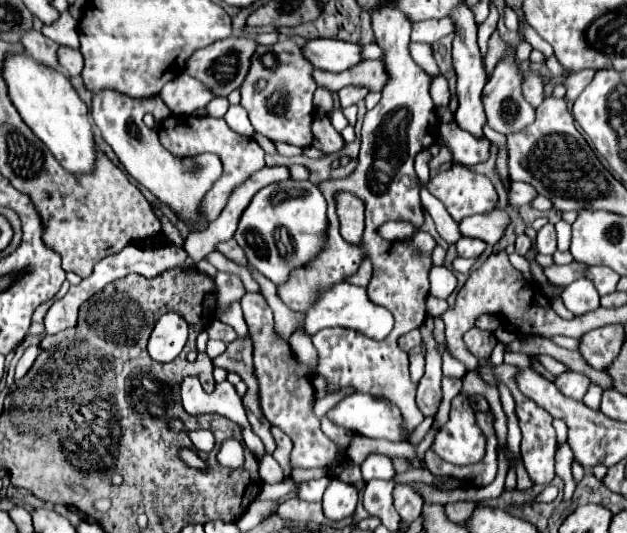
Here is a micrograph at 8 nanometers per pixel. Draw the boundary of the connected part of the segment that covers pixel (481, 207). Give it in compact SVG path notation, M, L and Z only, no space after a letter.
M453 165L449 171L441 171L439 175L435 175L435 179L429 181L429 191L441 199L449 211L449 215L459 223L463 217L475 215L475 213L489 213L493 211L493 207L497 205L497 191L493 187L493 183L489 181L489 177L473 173L469 169L465 169L463 165Z

